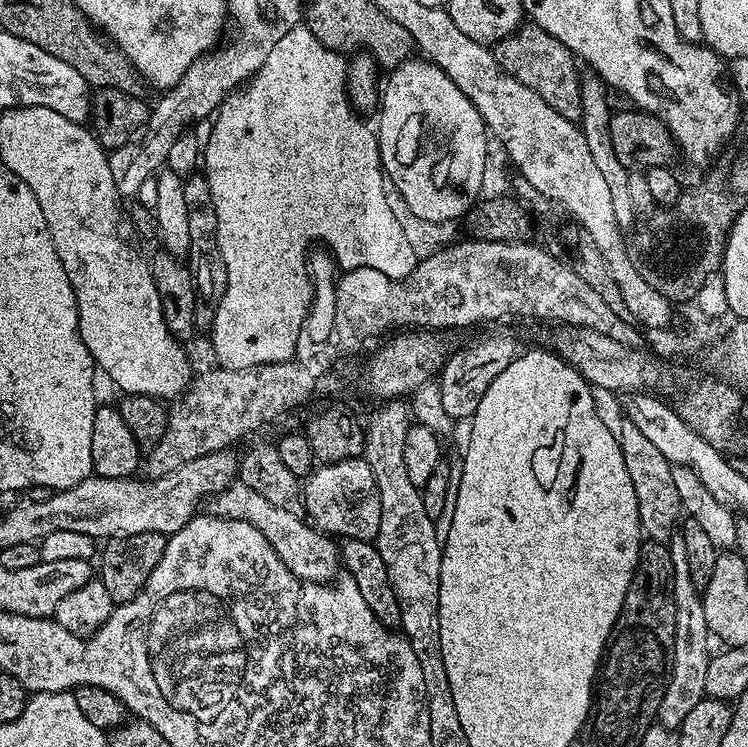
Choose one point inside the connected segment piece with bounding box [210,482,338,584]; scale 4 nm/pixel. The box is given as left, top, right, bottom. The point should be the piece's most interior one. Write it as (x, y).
(310, 554)

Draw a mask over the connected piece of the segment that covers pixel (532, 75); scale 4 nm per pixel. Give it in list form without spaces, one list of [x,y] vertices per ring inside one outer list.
[[[525,23],[517,32],[511,32],[505,40],[495,45],[496,60],[522,86],[530,86],[534,94],[538,94],[562,118],[579,121],[582,117],[582,98],[580,97],[581,73],[576,73],[578,61],[572,52],[558,38],[546,34],[537,24]]]

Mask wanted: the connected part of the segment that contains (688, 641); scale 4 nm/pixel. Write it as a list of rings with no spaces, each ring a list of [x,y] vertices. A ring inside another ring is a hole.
[[[673,535],[669,541],[671,562],[674,563],[674,600],[675,600],[675,644],[672,651],[671,680],[666,694],[659,703],[657,723],[663,728],[678,730],[686,715],[694,710],[698,702],[705,699],[707,671],[714,655],[714,645],[701,589],[694,586],[687,561],[686,544],[681,535]]]

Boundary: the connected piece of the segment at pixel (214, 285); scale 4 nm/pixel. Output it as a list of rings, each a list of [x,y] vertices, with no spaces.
[[[192,174],[184,180],[186,194],[186,218],[190,229],[190,250],[186,257],[187,267],[191,268],[196,281],[196,309],[194,318],[196,328],[211,329],[214,314],[224,297],[226,290],[226,262],[222,262],[222,254],[218,246],[218,214],[214,210],[214,198],[210,194],[208,180],[202,174]]]

